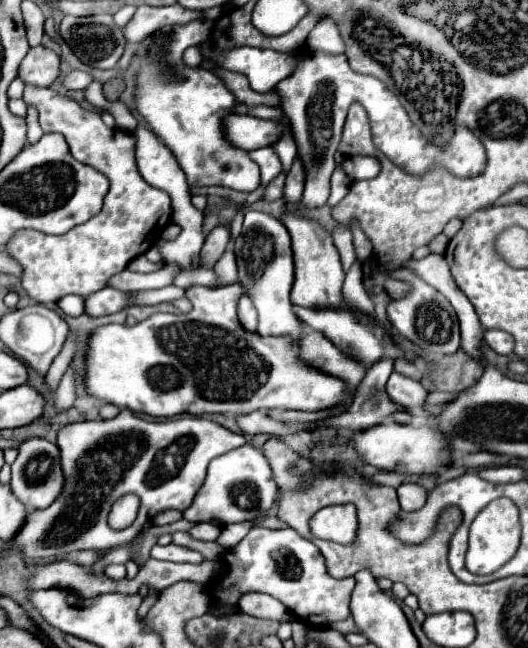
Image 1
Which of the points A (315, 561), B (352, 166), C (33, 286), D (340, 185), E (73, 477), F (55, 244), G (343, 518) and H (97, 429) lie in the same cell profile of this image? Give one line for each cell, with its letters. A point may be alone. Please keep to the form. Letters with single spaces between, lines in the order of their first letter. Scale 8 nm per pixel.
A
B
C F
D
E H
G

